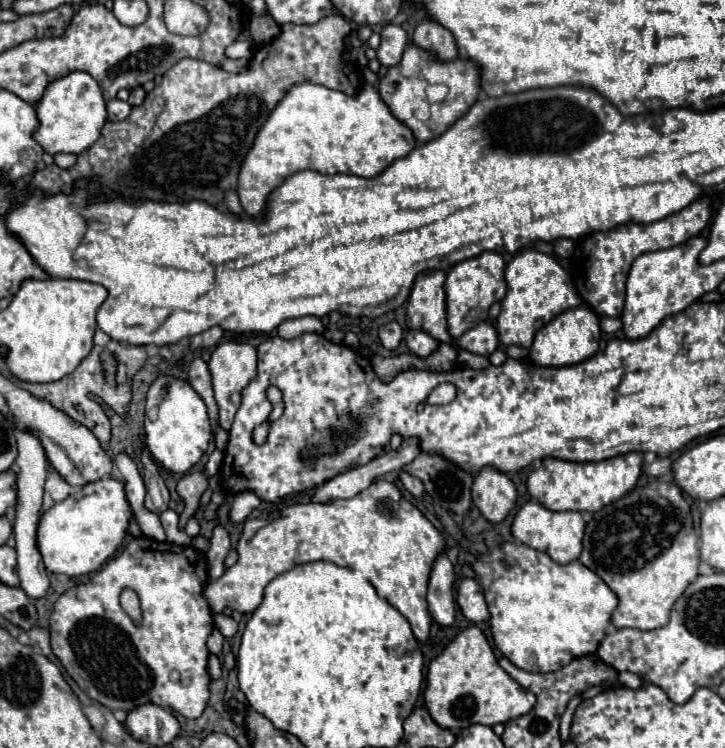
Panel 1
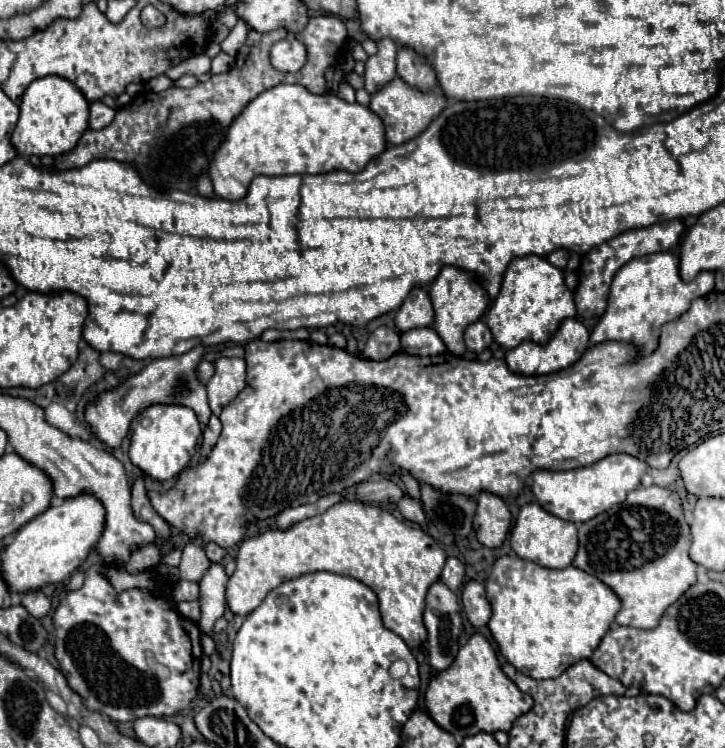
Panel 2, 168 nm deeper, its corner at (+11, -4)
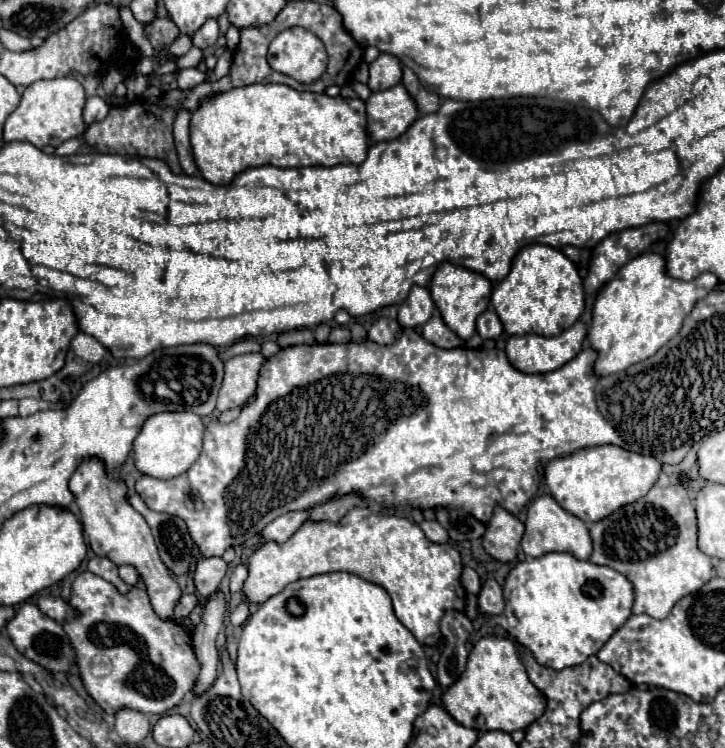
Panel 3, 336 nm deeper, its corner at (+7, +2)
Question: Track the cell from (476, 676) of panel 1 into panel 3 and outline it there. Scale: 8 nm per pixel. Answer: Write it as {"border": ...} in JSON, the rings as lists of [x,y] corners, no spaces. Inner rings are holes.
{"border":[[[484,636],[480,638],[474,648],[470,650],[470,656],[468,656],[468,664],[466,664],[466,670],[462,672],[462,676],[452,684],[448,686],[444,692],[442,692],[442,704],[446,708],[446,712],[456,720],[460,722],[462,726],[466,728],[472,728],[476,732],[480,730],[502,730],[502,732],[514,732],[514,730],[526,730],[528,724],[532,724],[540,714],[542,710],[546,708],[546,698],[544,694],[530,682],[518,654],[516,654],[516,646],[512,640],[508,638],[498,638],[498,636]]]}

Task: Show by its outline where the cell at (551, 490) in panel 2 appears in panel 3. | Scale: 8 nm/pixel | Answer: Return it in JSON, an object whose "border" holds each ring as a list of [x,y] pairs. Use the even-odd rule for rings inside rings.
{"border":[[[618,446],[584,448],[564,458],[554,458],[544,468],[544,482],[552,492],[552,498],[570,514],[582,522],[592,524],[628,502],[644,496],[660,474],[660,462],[652,456],[628,452]]]}

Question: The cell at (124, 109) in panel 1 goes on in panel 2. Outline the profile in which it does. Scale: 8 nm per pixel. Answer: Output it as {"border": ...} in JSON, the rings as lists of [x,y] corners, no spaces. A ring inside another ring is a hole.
{"border":[[[92,102],[90,104],[90,118],[88,118],[88,124],[92,130],[100,130],[104,126],[108,126],[112,120],[114,120],[114,108],[108,108],[104,106],[102,102]]]}

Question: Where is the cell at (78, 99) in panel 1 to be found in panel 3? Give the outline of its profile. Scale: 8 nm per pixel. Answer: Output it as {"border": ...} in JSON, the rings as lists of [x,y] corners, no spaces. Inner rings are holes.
{"border":[[[70,76],[38,80],[24,90],[22,102],[8,116],[4,126],[4,142],[30,142],[36,148],[44,148],[44,146],[60,146],[70,138],[78,138],[86,130],[82,118],[84,102],[86,94],[82,84]]]}

